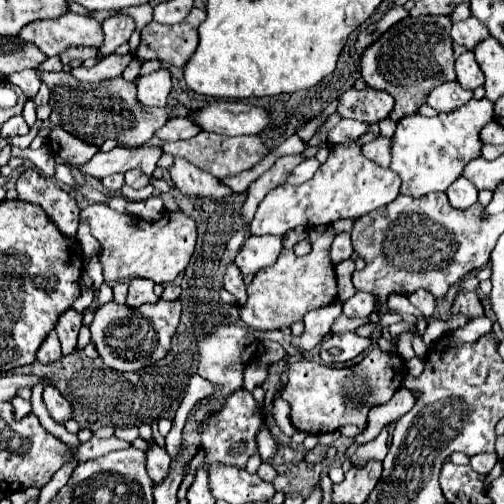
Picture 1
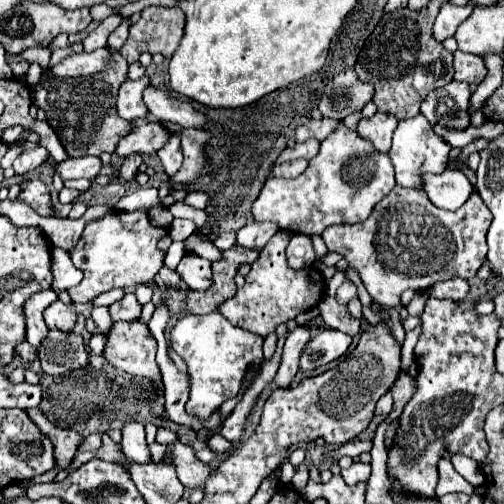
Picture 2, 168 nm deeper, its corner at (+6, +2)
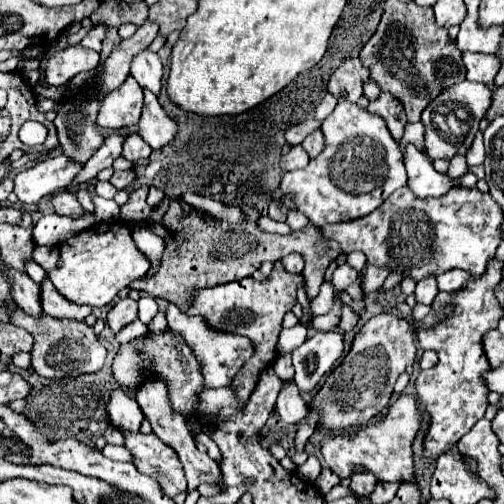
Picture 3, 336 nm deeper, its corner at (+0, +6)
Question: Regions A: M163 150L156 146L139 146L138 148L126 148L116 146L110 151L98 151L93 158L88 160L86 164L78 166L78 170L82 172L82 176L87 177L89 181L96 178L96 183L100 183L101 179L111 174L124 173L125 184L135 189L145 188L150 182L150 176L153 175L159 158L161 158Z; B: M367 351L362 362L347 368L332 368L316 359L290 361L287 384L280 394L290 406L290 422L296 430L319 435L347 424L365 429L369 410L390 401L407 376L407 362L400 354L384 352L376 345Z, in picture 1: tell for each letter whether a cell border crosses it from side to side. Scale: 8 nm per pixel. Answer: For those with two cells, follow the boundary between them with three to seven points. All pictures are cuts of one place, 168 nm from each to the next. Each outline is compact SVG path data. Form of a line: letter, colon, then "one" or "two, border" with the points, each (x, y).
A: two, border (124, 173), (129, 169), (138, 168), (149, 177)
B: one

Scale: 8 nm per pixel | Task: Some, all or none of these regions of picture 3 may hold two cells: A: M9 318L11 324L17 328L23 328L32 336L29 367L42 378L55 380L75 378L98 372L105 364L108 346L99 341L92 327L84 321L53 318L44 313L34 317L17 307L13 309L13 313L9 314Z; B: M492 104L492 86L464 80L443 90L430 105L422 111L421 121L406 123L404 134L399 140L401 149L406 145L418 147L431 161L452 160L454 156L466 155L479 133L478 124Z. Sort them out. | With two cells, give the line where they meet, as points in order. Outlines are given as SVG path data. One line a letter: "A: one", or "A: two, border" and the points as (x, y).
A: one
B: two, border (421, 121), (424, 127), (424, 151)

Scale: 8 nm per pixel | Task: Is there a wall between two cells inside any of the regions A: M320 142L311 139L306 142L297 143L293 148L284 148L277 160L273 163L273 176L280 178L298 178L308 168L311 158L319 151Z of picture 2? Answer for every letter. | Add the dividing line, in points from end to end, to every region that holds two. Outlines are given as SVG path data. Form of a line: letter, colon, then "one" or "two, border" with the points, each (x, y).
A: two, border (308, 161), (300, 156), (274, 166)

